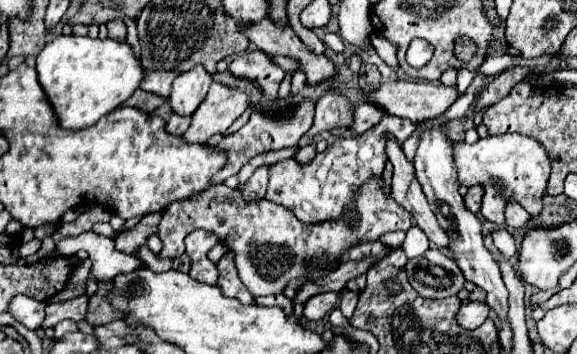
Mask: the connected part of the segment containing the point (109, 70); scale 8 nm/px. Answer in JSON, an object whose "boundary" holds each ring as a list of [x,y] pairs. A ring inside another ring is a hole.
{"boundary":[[[57,35],[37,55],[39,83],[45,89],[59,125],[65,129],[83,129],[95,125],[103,115],[125,103],[145,79],[143,65],[127,41],[91,39],[75,35]]]}

